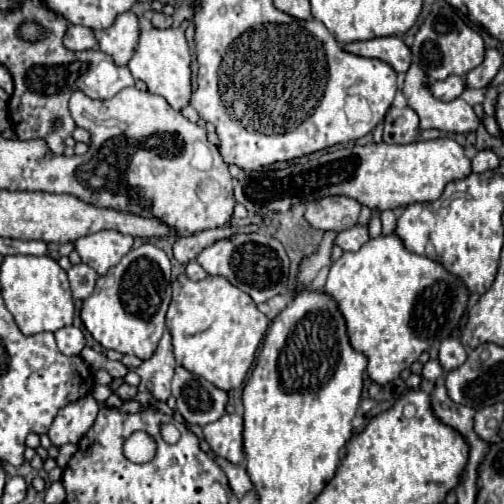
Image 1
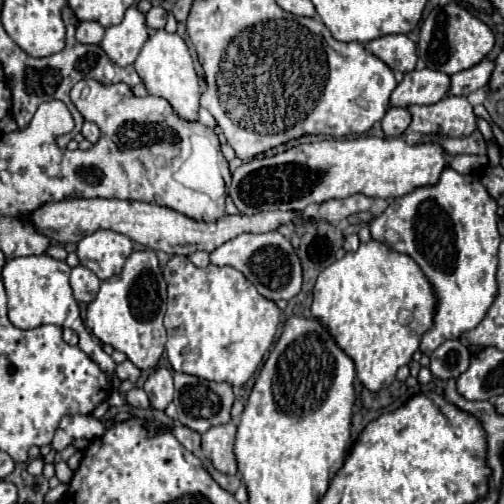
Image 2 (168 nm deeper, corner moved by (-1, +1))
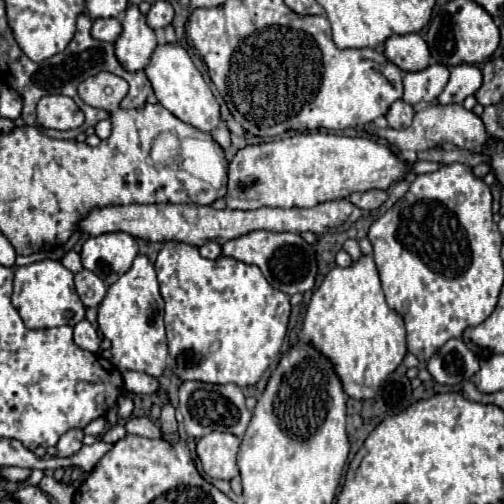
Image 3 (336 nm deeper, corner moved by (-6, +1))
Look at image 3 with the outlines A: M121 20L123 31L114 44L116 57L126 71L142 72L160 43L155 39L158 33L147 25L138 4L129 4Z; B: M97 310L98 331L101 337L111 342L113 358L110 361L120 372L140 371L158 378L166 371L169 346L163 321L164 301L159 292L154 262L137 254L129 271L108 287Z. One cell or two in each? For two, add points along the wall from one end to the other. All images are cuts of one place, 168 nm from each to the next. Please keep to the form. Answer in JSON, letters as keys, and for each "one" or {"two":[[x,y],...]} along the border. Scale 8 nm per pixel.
{"A":"one","B":"one"}

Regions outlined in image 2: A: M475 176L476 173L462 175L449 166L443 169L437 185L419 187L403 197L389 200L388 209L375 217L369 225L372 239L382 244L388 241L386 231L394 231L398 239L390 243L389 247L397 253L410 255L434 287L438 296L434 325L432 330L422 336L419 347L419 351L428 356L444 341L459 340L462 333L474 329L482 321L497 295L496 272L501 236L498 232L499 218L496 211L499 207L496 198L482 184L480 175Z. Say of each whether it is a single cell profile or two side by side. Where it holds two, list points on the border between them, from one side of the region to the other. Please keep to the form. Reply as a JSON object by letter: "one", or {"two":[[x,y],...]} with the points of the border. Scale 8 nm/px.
{"A":"one"}

